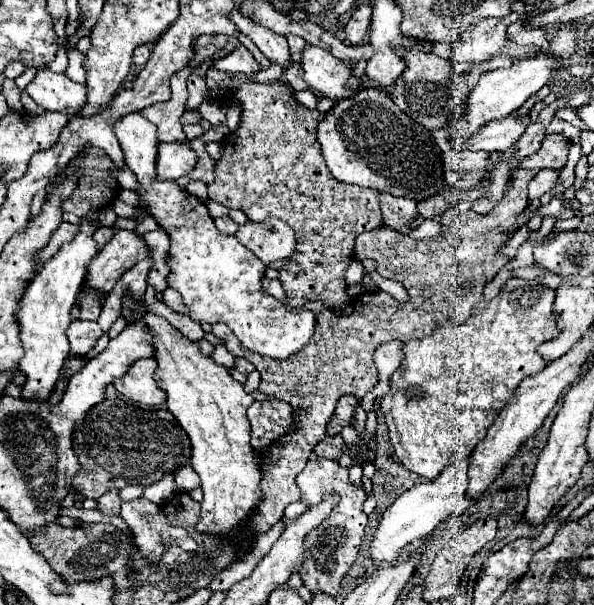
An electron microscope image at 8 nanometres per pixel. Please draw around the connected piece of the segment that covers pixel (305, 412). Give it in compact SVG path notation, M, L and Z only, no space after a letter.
M563 134L545 136L539 152L521 162L511 186L507 186L501 202L491 214L481 216L475 212L445 212L441 234L437 238L423 240L423 248L415 248L415 240L389 228L363 232L355 242L356 259L373 258L377 260L377 272L383 278L403 282L409 292L407 304L399 304L383 292L365 292L351 300L351 316L337 316L335 312L327 310L321 316L321 322L317 322L311 342L299 350L299 354L293 354L293 360L289 358L277 362L275 358L255 354L255 368L261 374L259 392L285 396L285 400L293 406L297 428L269 448L269 458L261 466L261 488L265 500L249 522L253 534L263 534L269 530L283 516L285 506L299 500L295 478L307 464L313 448L325 438L327 422L333 416L337 400L345 394L353 394L361 400L377 386L379 374L373 362L375 348L381 342L395 338L423 338L447 322L463 322L469 316L469 310L483 296L483 286L493 280L499 268L509 264L509 260L497 252L513 236L515 220L527 208L529 180L535 178L539 170L561 170L567 164L569 146L571 140L567 140Z

